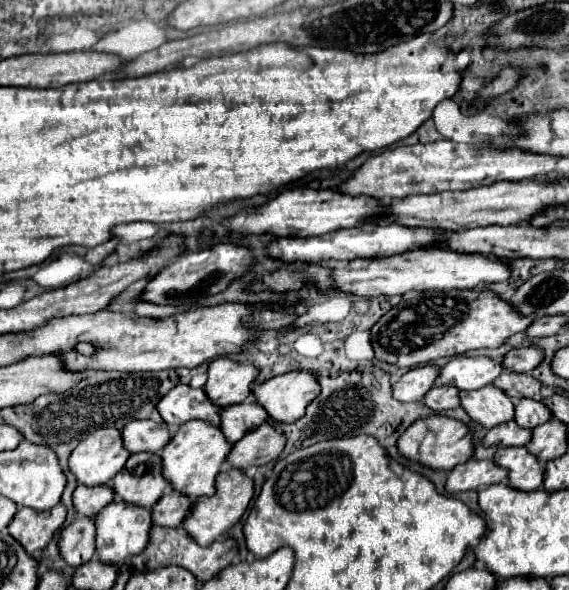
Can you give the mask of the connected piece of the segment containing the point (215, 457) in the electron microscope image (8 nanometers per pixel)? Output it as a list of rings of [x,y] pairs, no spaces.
[[[190,420],[182,424],[170,438],[170,442],[162,448],[162,476],[170,482],[170,486],[188,496],[214,496],[214,478],[218,474],[220,464],[226,460],[232,444],[226,442],[220,428],[210,426],[202,420]]]

